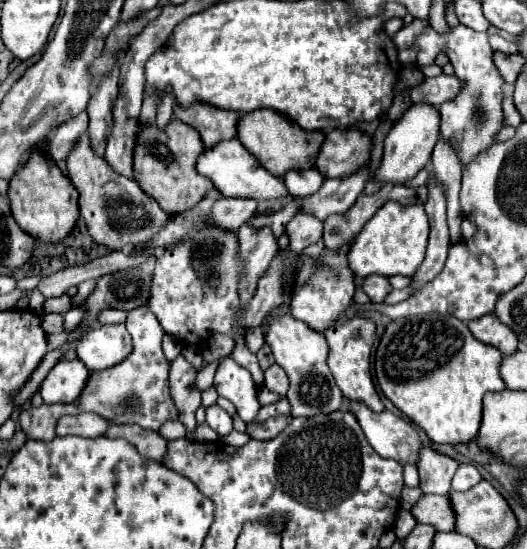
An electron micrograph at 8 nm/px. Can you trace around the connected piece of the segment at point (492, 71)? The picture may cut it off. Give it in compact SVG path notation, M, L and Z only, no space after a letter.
M458 25L450 29L448 35L438 35L432 27L428 27L418 39L416 39L418 51L418 67L432 65L436 55L442 49L448 49L450 63L454 65L454 73L466 81L466 89L450 103L440 105L440 133L446 141L452 143L456 149L462 165L472 161L480 151L488 149L494 143L494 135L502 129L502 85L504 79L500 79L500 73L496 71L496 65L492 63L492 47L488 43L486 33L472 31L470 27Z

